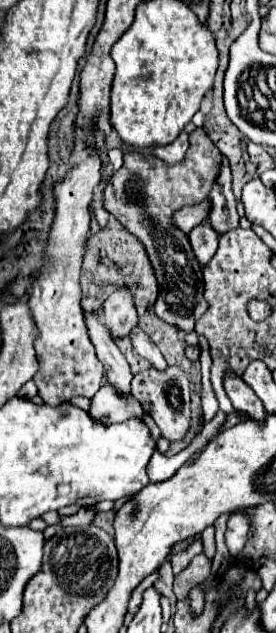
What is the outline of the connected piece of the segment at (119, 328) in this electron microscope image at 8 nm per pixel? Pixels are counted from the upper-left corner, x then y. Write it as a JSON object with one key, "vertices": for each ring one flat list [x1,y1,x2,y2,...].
{"vertices":[[118,289,108,297,108,301,104,303,102,323,114,341,124,339,128,337,128,333,132,333,138,323,138,315,134,309,132,293,128,289]]}

